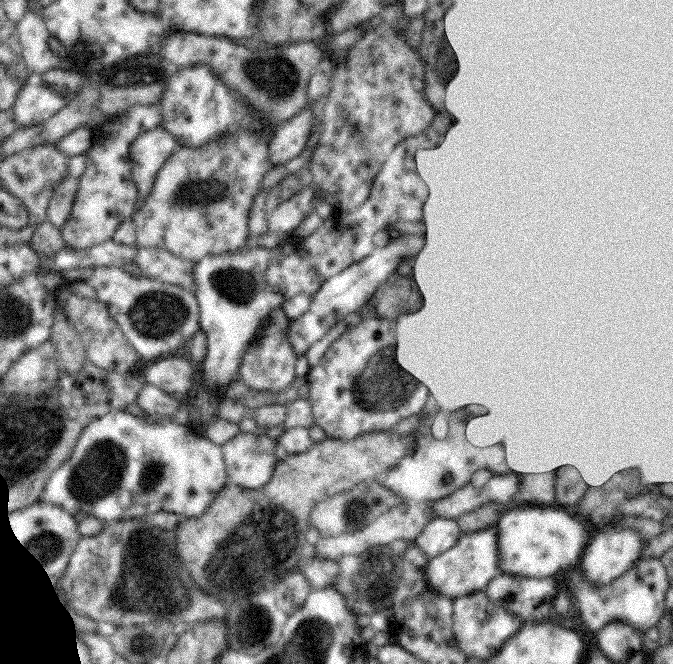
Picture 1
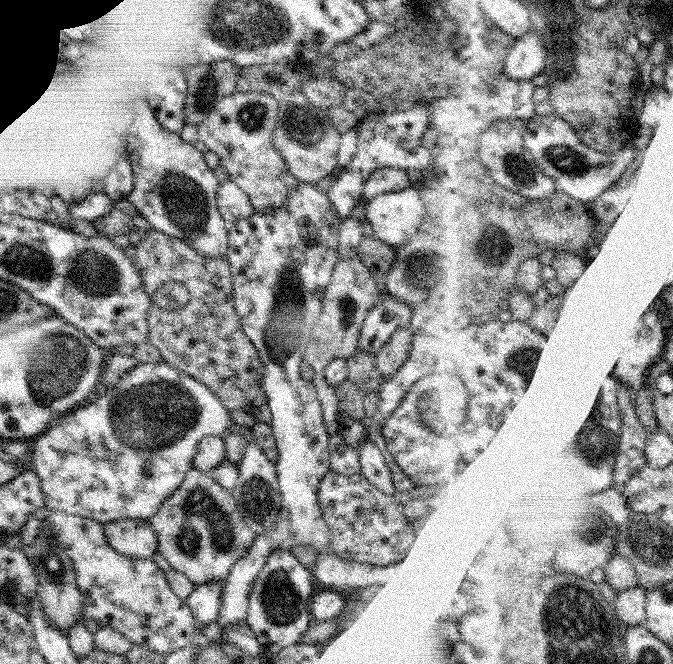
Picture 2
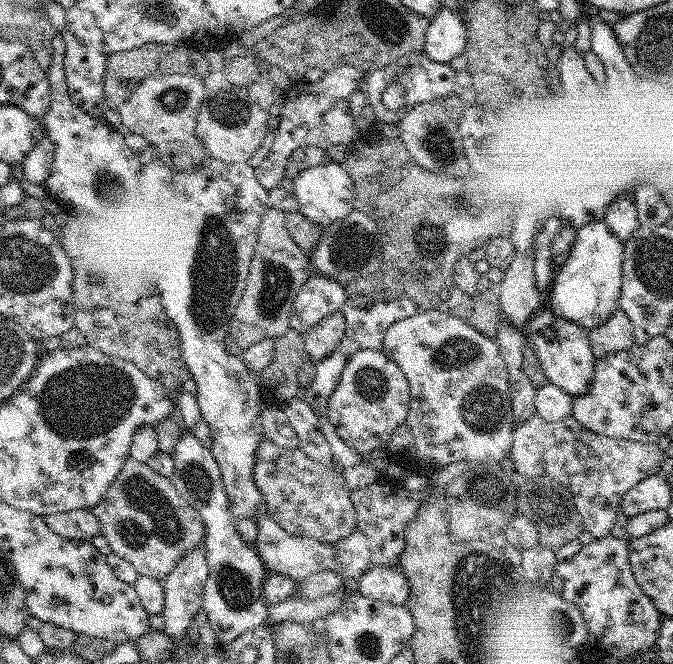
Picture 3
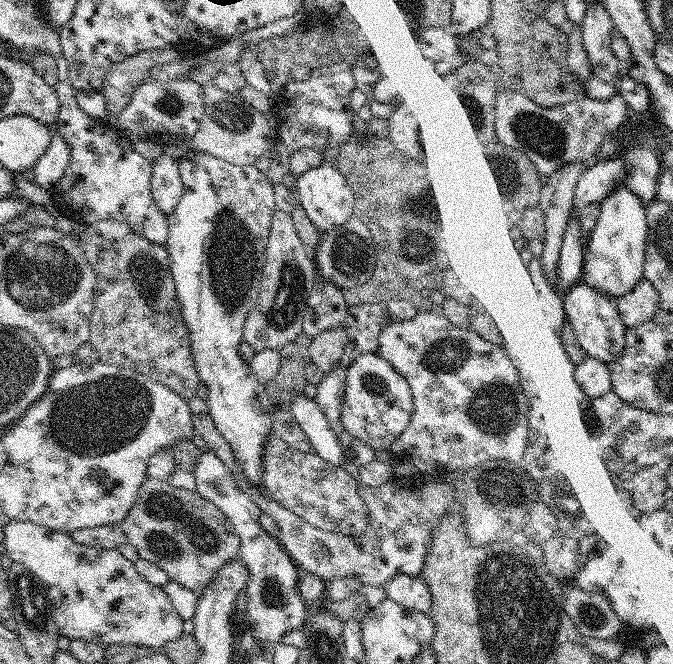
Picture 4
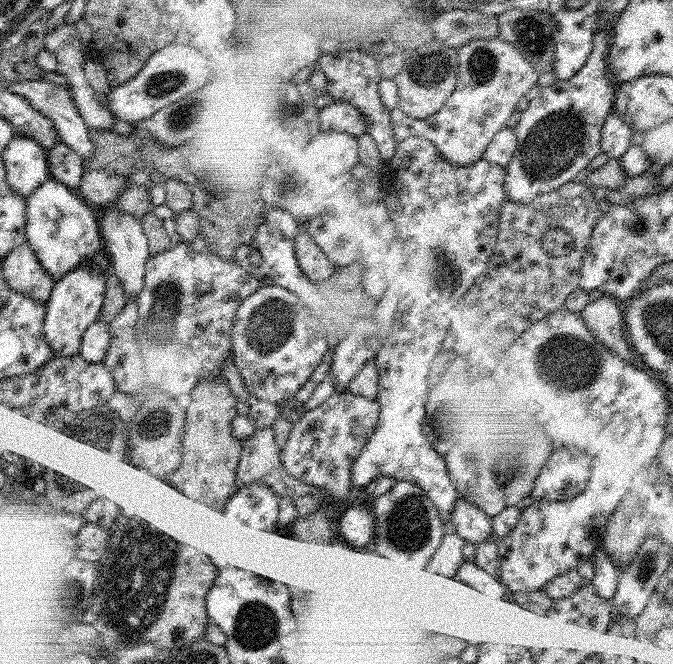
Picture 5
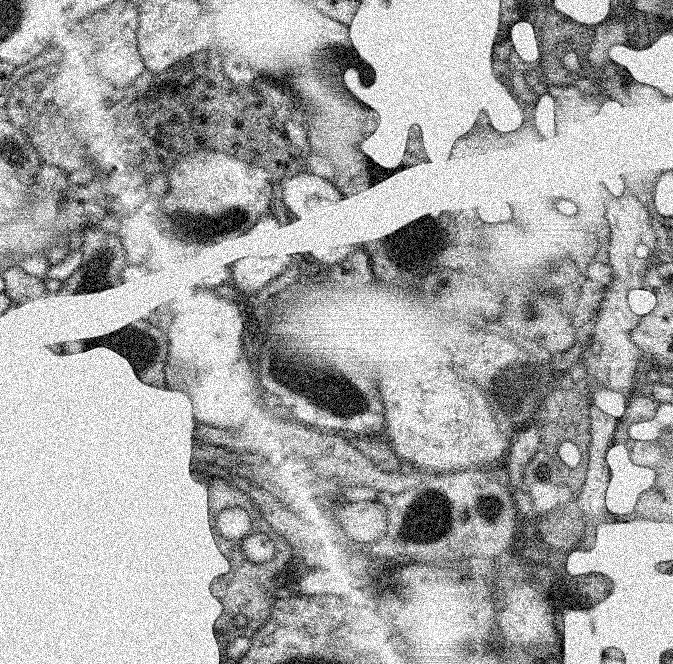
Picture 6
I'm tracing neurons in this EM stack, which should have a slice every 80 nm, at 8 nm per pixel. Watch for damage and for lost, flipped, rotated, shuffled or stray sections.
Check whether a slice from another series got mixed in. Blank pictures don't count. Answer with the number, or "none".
6

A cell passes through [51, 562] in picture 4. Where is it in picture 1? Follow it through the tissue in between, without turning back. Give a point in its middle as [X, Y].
[106, 198]

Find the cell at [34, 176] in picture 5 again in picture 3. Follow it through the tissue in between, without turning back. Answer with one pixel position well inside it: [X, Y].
[622, 219]

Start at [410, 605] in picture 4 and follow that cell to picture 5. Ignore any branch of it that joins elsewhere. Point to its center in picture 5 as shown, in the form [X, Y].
[252, 510]

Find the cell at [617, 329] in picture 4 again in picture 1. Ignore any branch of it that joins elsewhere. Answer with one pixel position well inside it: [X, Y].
[466, 568]

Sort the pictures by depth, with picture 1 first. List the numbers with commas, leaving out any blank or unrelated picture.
1, 5, 2, 3, 4

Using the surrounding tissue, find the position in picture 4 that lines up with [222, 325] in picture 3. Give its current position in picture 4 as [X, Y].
[239, 330]

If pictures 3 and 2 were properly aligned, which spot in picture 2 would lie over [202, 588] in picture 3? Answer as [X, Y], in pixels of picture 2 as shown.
[249, 602]

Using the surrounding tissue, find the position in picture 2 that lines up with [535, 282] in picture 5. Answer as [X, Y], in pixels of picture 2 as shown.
[195, 339]

